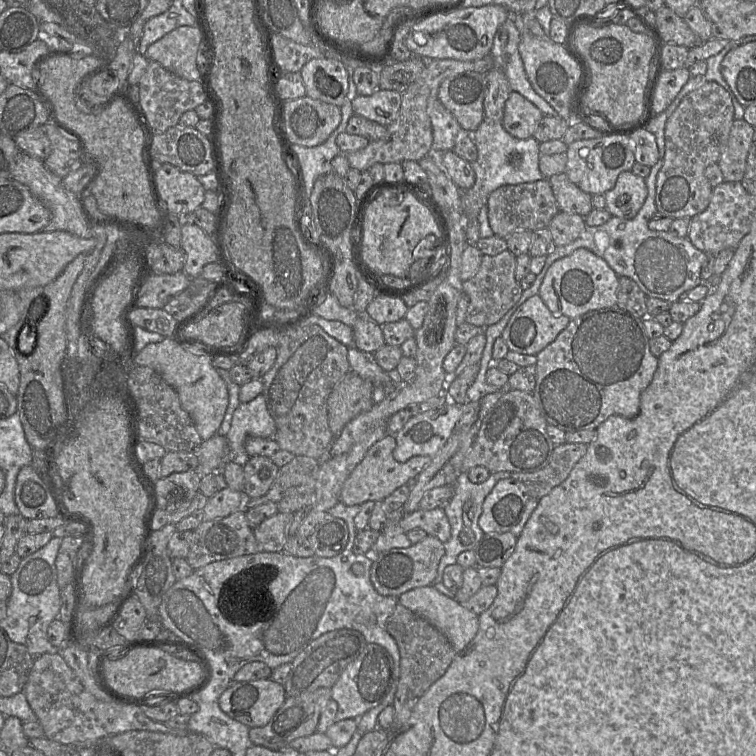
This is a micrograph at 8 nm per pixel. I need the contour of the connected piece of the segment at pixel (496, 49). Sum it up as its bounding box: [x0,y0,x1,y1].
[491,19,557,117]

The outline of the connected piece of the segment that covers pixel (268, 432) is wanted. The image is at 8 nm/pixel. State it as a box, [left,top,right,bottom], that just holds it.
[229,394,276,466]

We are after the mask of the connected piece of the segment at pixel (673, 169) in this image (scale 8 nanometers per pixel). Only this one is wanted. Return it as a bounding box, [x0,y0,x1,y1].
[656,81,735,218]

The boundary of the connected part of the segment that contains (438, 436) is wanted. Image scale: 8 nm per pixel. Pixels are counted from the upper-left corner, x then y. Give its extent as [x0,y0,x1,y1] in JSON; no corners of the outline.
[393,403,460,463]

